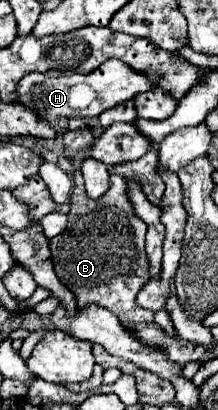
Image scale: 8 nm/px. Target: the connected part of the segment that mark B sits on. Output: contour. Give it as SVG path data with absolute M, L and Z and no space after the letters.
M75 169L73 173L73 195L71 195L71 211L67 215L67 229L51 239L51 255L53 255L53 265L55 273L61 279L61 283L75 295L79 305L87 305L87 301L109 309L119 317L119 321L125 323L143 323L143 321L153 321L153 311L139 309L135 305L135 297L139 289L149 281L149 261L145 257L145 223L135 217L135 211L131 209L131 203L127 201L127 183L119 175L111 175L109 189L103 197L89 199L85 193L83 177L81 171Z

